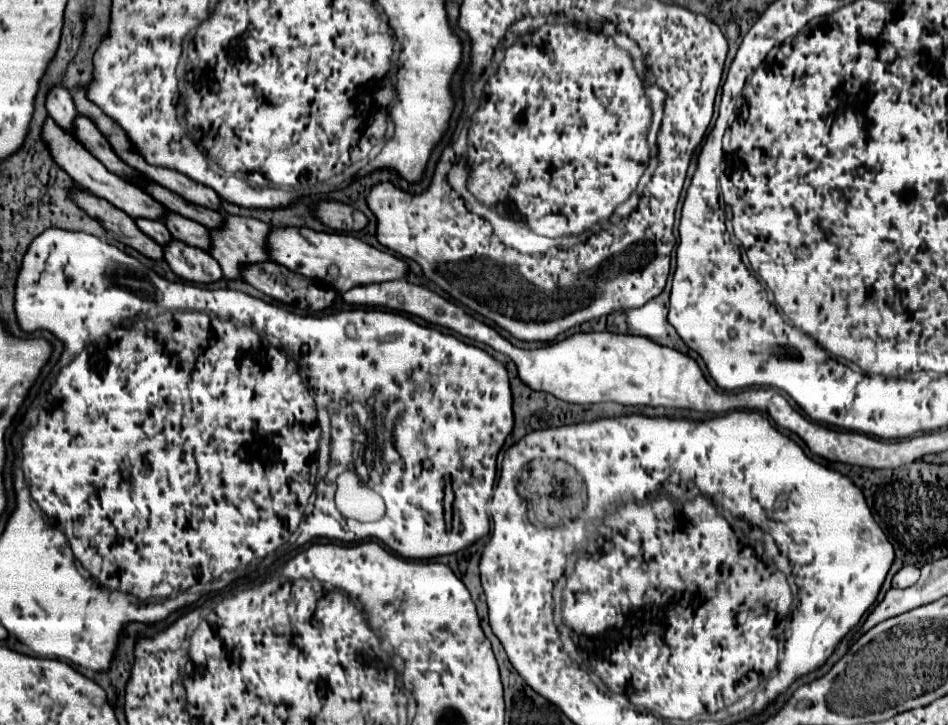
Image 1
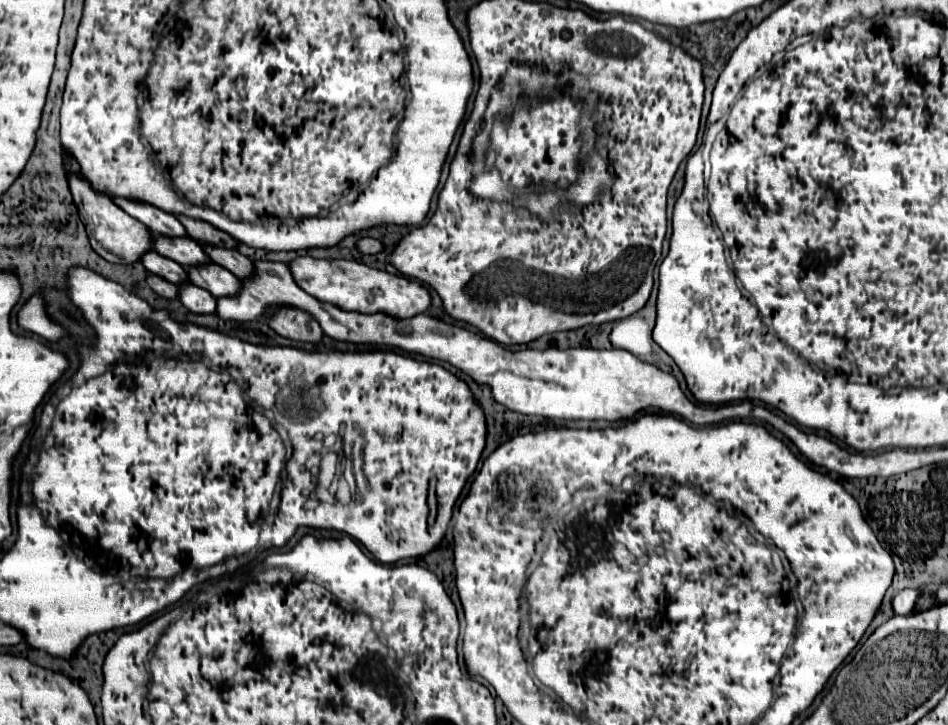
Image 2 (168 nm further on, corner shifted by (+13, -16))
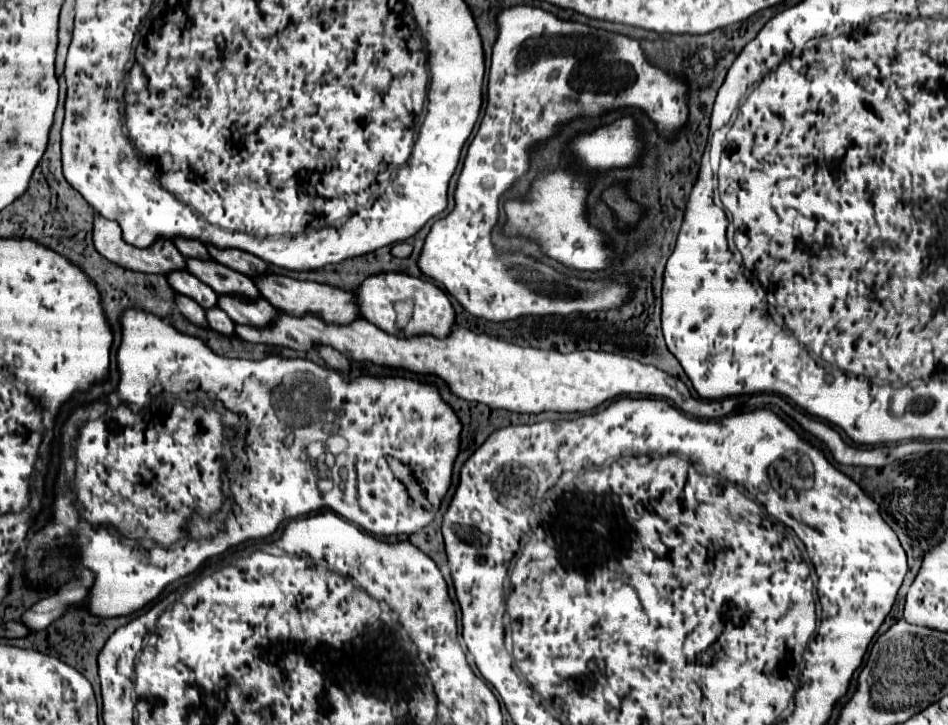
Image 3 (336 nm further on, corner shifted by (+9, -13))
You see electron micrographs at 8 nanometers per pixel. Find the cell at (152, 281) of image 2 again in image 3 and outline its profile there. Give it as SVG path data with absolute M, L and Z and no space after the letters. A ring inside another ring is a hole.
M178 295L178 297L176 297L176 303L178 303L178 311L180 311L186 319L190 319L194 325L198 325L198 327L202 327L202 329L210 329L208 321L206 321L206 313L204 313L204 309L202 309L196 301L192 301L190 297Z

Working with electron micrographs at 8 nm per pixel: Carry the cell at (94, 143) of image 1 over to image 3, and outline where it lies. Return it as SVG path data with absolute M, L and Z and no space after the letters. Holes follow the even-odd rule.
M176 239L176 241L174 241L174 245L176 245L176 247L178 247L178 251L180 251L184 257L188 257L188 259L212 261L212 257L210 257L208 249L206 249L200 241L196 241L196 239Z

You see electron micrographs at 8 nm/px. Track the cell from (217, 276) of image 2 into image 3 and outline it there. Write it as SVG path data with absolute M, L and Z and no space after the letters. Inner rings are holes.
M220 295L218 307L238 325L254 325L256 329L266 329L270 327L276 317L278 311L266 301L260 299L256 303L248 303L246 299L238 299L238 297L230 297L230 295Z

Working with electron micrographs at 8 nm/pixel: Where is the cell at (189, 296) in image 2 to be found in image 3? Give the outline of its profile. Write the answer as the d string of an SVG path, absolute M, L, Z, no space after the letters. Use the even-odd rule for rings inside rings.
M218 307L208 309L208 311L206 311L206 317L208 317L210 327L212 327L216 333L220 333L220 335L224 335L224 337L236 335L236 333L234 333L234 323L230 321L230 317L226 317L226 313L222 313L222 309L218 309Z

